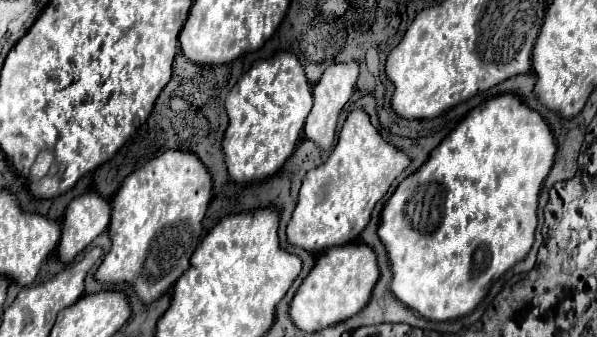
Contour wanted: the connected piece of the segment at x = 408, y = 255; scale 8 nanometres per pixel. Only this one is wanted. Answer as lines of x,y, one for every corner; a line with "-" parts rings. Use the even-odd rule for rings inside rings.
507,93
507,95
497,95
485,103
481,103
479,107
475,107
461,123
459,127
447,135
441,145
437,149
433,149
431,157
427,159
427,163
415,171
413,175
409,175
407,179
401,181
401,185
397,187
397,191
391,195
391,199
387,201
383,213
381,213
381,225
379,225
379,239
383,241
383,245
387,247
387,255
391,261
391,269
393,269
393,281
391,281
391,291
393,295
405,303
407,307
411,307
413,311
417,311
421,317
429,319
429,321
449,321
449,319
457,319
463,315
469,315
479,301
487,295
487,287
499,279
505,271
509,271
515,263
523,261
525,255
529,253
531,245
533,245
533,233
537,227
537,203
539,203
539,191
543,181
547,179
551,167
553,167
553,159
555,159
555,139
551,129
547,127
547,123
543,121
543,117
529,109
519,95
515,93

